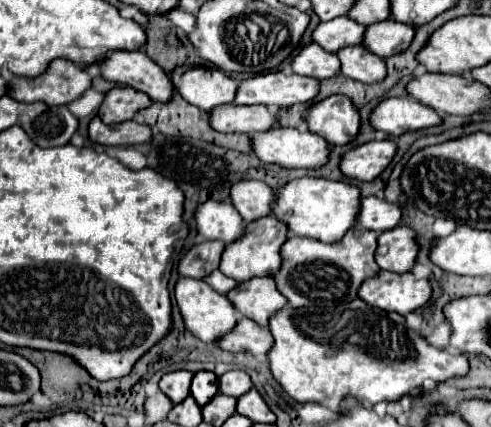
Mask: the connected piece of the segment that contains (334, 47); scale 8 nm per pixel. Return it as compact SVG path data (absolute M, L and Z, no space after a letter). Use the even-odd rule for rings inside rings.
M339 17L331 23L319 23L319 27L313 33L313 39L325 51L337 53L339 49L349 45L363 45L365 29L365 25L359 25L351 17Z

